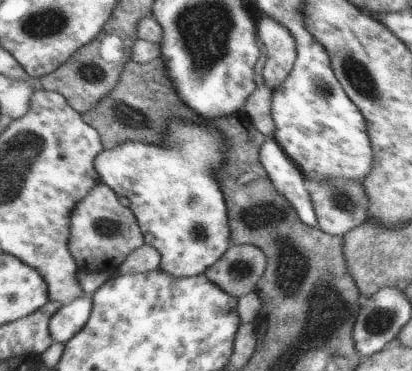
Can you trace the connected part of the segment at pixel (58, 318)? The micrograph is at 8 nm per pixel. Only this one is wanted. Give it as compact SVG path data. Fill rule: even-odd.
M83 294L72 302L62 304L50 318L50 335L53 342L66 343L87 324L92 311L92 299Z

